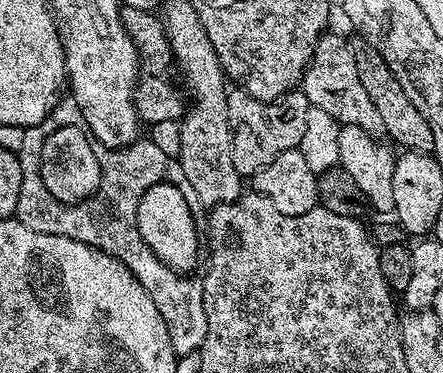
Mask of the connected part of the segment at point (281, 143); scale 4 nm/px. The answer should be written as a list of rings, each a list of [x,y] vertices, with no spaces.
[[[230,90],[226,93],[226,101],[232,134],[232,166],[236,166],[239,176],[253,178],[261,168],[268,166],[268,162],[272,162],[272,158],[284,154],[284,150],[301,145],[304,138],[304,118],[312,107],[305,92],[287,92],[284,102],[271,102],[252,98],[241,90]]]

